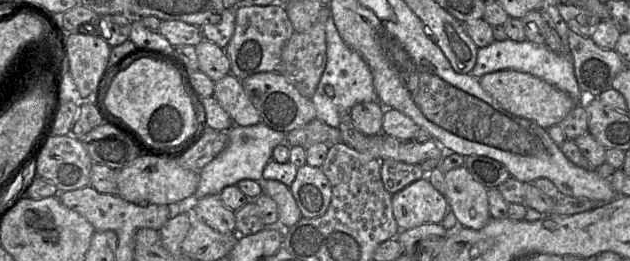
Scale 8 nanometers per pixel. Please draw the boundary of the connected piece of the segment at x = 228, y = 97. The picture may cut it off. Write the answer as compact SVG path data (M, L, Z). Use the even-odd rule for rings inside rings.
M232 74L215 82L213 97L229 114L234 125L246 127L261 122L260 114L247 96L241 81Z

